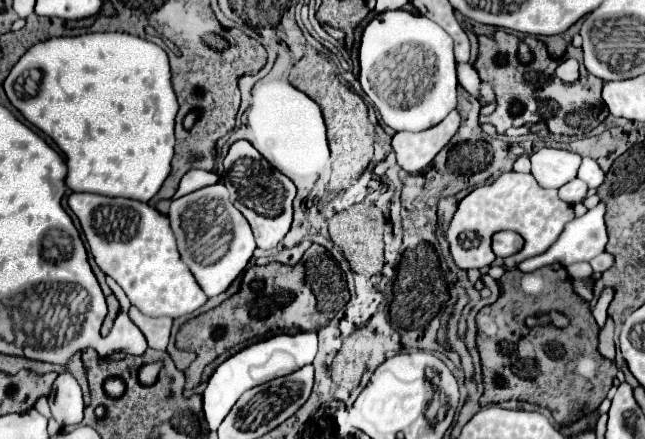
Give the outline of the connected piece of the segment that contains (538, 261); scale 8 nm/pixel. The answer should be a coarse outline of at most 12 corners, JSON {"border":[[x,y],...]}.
{"border":[[604,203],[572,219],[544,255],[522,261],[522,273],[568,267],[604,251]]}

